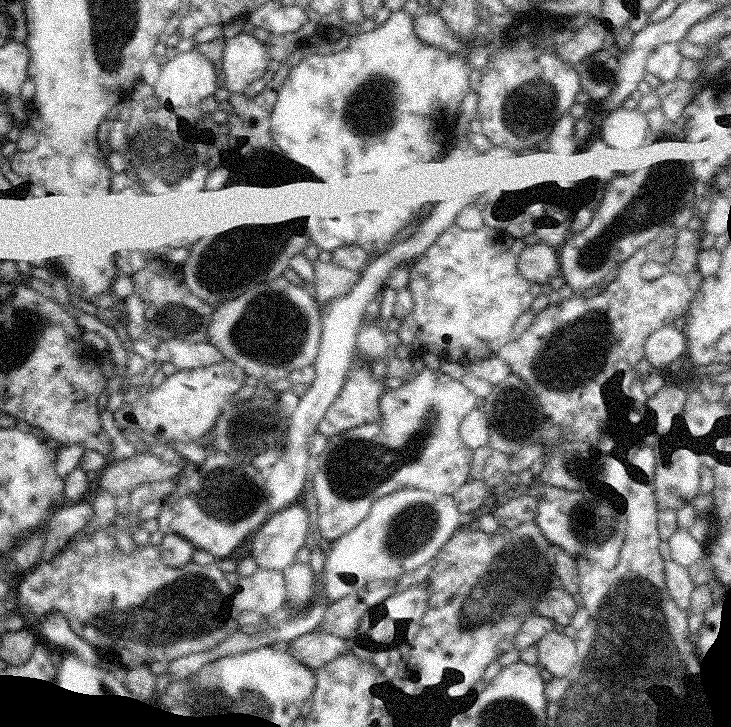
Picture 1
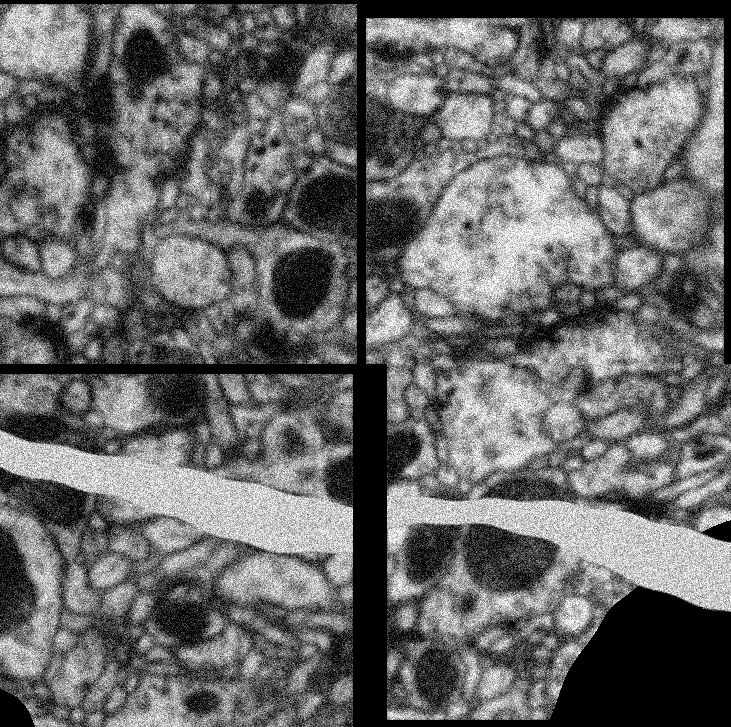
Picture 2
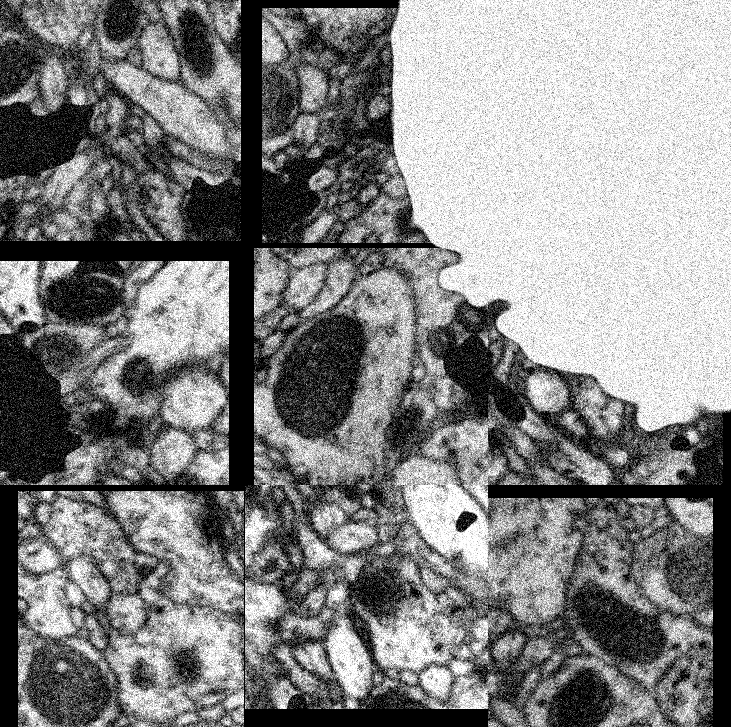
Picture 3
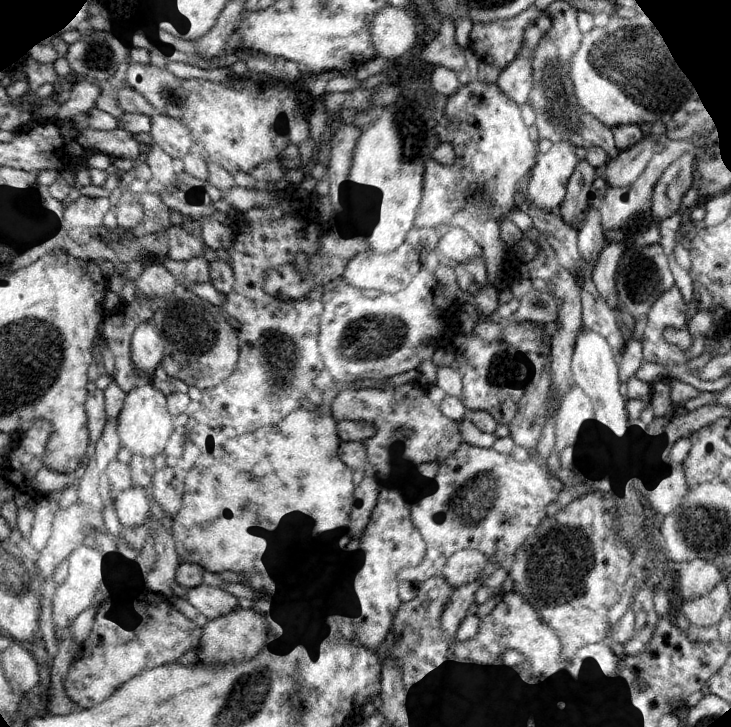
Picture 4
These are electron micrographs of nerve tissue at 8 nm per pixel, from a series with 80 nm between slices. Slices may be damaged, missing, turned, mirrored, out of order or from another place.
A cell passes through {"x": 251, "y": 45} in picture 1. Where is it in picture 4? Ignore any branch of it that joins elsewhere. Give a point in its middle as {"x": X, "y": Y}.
{"x": 144, "y": 426}

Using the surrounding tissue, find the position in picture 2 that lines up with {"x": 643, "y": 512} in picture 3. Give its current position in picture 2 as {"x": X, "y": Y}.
{"x": 433, "y": 132}

